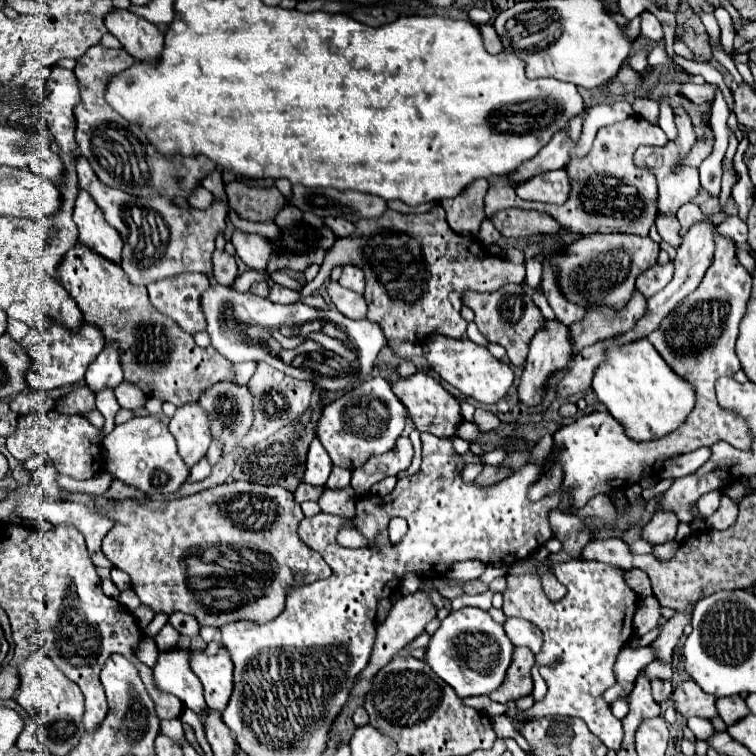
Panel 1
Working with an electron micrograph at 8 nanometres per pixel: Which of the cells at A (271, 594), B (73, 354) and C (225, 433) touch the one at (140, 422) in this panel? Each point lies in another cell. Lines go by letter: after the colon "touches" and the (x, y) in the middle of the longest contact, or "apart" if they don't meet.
A: touches (159, 496)
B: apart
C: apart

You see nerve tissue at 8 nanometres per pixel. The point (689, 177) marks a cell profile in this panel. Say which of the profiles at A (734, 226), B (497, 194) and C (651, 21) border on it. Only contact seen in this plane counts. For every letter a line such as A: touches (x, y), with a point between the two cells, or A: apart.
A: apart
B: touches (649, 170)
C: apart

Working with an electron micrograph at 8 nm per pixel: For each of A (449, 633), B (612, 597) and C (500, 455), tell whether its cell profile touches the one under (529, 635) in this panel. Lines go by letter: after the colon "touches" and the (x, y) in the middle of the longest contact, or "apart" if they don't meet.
A: touches (507, 636)
B: touches (535, 625)
C: apart

